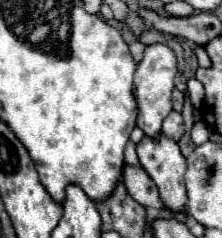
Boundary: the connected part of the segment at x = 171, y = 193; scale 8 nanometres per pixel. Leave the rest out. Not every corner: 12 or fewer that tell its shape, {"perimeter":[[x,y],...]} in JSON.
{"perimeter":[[166,135],[144,137],[138,157],[162,205],[186,211],[186,159]]}

